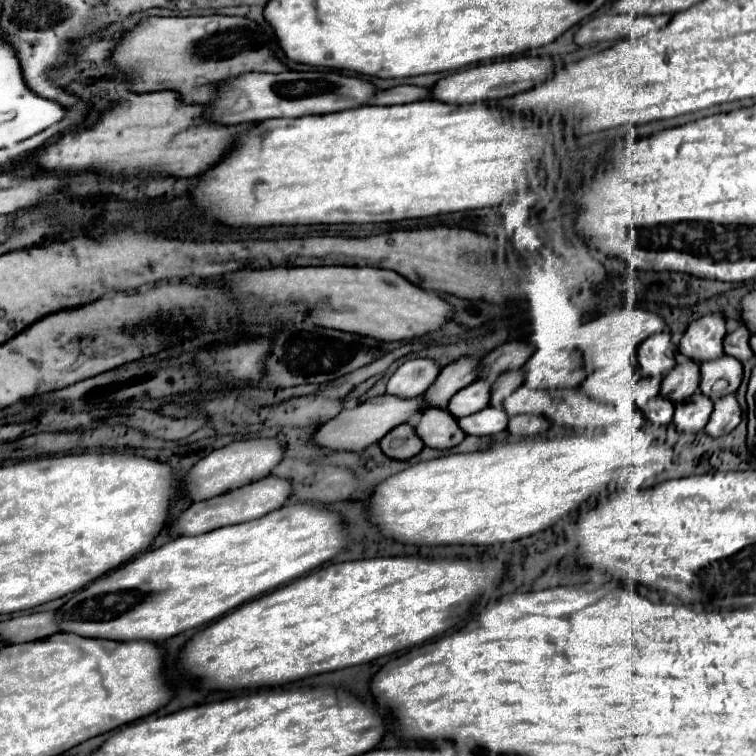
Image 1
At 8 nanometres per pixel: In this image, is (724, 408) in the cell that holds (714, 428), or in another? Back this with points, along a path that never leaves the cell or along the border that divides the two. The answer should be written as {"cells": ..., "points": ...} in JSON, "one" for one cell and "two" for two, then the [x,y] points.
{"cells":"one","points":[[719,417]]}

